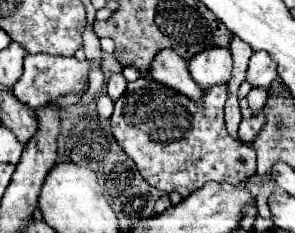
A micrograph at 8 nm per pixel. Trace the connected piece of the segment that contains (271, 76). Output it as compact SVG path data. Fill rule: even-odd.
M253 52L247 68L247 82L253 88L269 88L277 78L277 66L265 52Z

